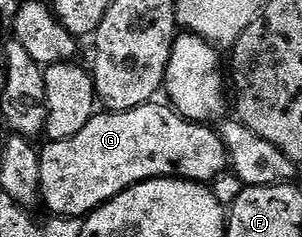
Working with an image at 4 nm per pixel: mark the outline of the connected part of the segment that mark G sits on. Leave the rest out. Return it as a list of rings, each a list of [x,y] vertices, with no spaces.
[[[154,100],[139,108],[131,108],[131,112],[94,113],[93,119],[83,124],[83,128],[75,132],[75,136],[62,142],[46,141],[45,147],[40,147],[41,202],[50,210],[50,215],[84,219],[98,206],[140,182],[152,178],[185,178],[188,182],[211,184],[220,174],[230,169],[227,148],[220,133],[212,125],[193,122],[184,118],[172,105],[160,106],[159,103],[160,101]]]

